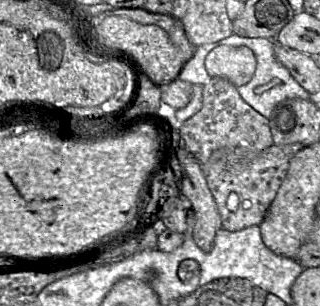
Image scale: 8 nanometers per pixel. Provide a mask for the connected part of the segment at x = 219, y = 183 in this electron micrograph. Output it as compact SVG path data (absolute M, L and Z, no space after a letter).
M273 144L261 151L249 164L232 164L232 156L227 155L224 149L218 149L206 162L200 163L219 211L221 228L235 232L259 226L287 174L291 158L303 147L303 144Z

